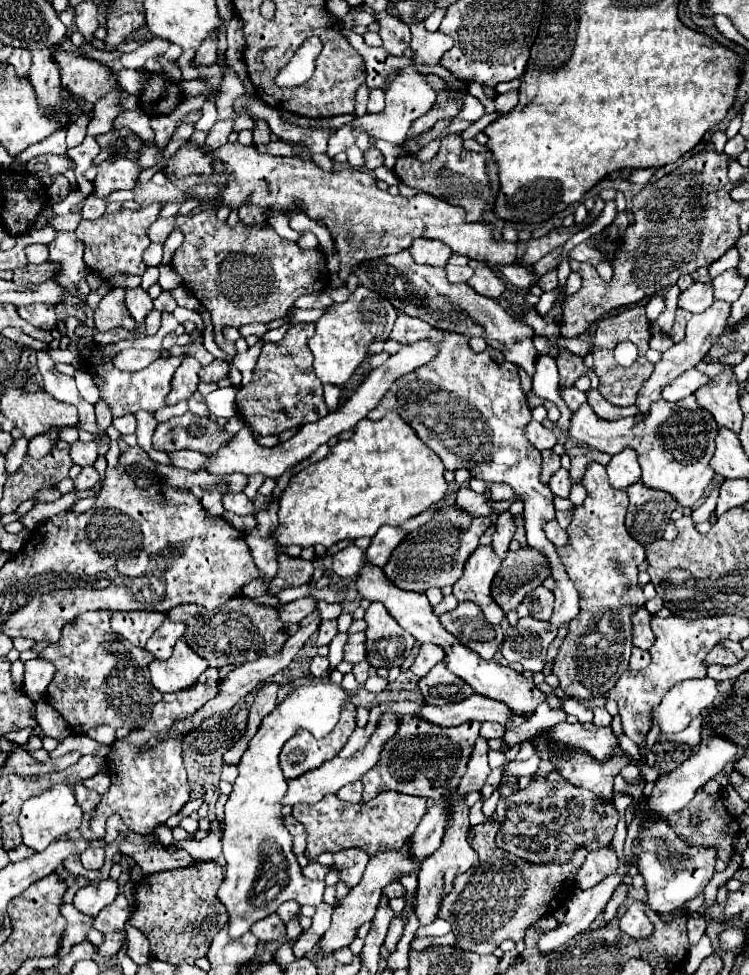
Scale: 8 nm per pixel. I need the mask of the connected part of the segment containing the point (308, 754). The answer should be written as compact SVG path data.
M348 704L342 710L336 728L328 736L316 740L306 730L294 734L280 752L280 766L284 770L284 778L286 780L298 778L302 776L302 772L318 768L326 760L334 758L344 748L354 728L356 728L356 708L354 704Z

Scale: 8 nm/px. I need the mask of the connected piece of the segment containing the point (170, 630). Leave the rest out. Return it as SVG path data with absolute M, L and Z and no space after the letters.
M168 616L164 618L162 626L154 632L154 636L148 640L146 650L150 650L156 658L166 660L172 654L172 646L178 640L178 636L184 634L184 624L182 622L172 622Z

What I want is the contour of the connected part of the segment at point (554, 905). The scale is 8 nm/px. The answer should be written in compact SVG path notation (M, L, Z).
M490 820L470 828L470 846L476 850L480 862L454 880L454 888L446 896L438 912L438 918L444 918L452 924L452 932L456 934L456 946L462 950L472 950L480 954L492 954L506 938L514 942L524 940L524 930L532 922L536 922L544 914L558 910L566 902L570 892L574 892L574 876L586 858L586 848L576 848L574 856L566 864L530 864L522 858L510 856L508 852L494 848L494 836L498 834L498 830L500 830L500 824Z

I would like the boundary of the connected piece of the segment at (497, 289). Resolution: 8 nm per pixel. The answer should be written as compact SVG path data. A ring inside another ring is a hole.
M470 260L468 262L472 268L474 268L474 276L468 280L468 284L482 296L488 296L488 298L498 298L502 292L504 292L504 282L500 276L496 276L492 272L490 266L486 264L480 264L476 260Z

